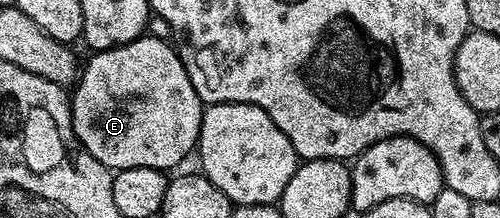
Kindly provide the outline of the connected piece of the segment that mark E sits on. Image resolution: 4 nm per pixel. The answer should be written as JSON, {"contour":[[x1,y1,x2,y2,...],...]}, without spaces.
{"contour":[[143,36,132,40,123,46,117,46,111,50,100,50,91,53,90,59,85,59,84,65,81,67,78,80,72,87,72,97,70,98,70,115,72,116,72,124,76,136,80,140,80,144,88,152,92,152,92,156,96,156,96,160,100,160,100,164,104,164,111,172,119,170,127,170,128,168,156,168,163,172,170,172,173,166,178,166,186,157,191,157,192,151,198,145,198,133,202,127,202,112,204,103,202,97,196,92,196,88,192,88,192,80,188,76,188,72,184,68,184,64,180,60,177,49,169,41,161,42,158,38,150,38,151,36]]}

